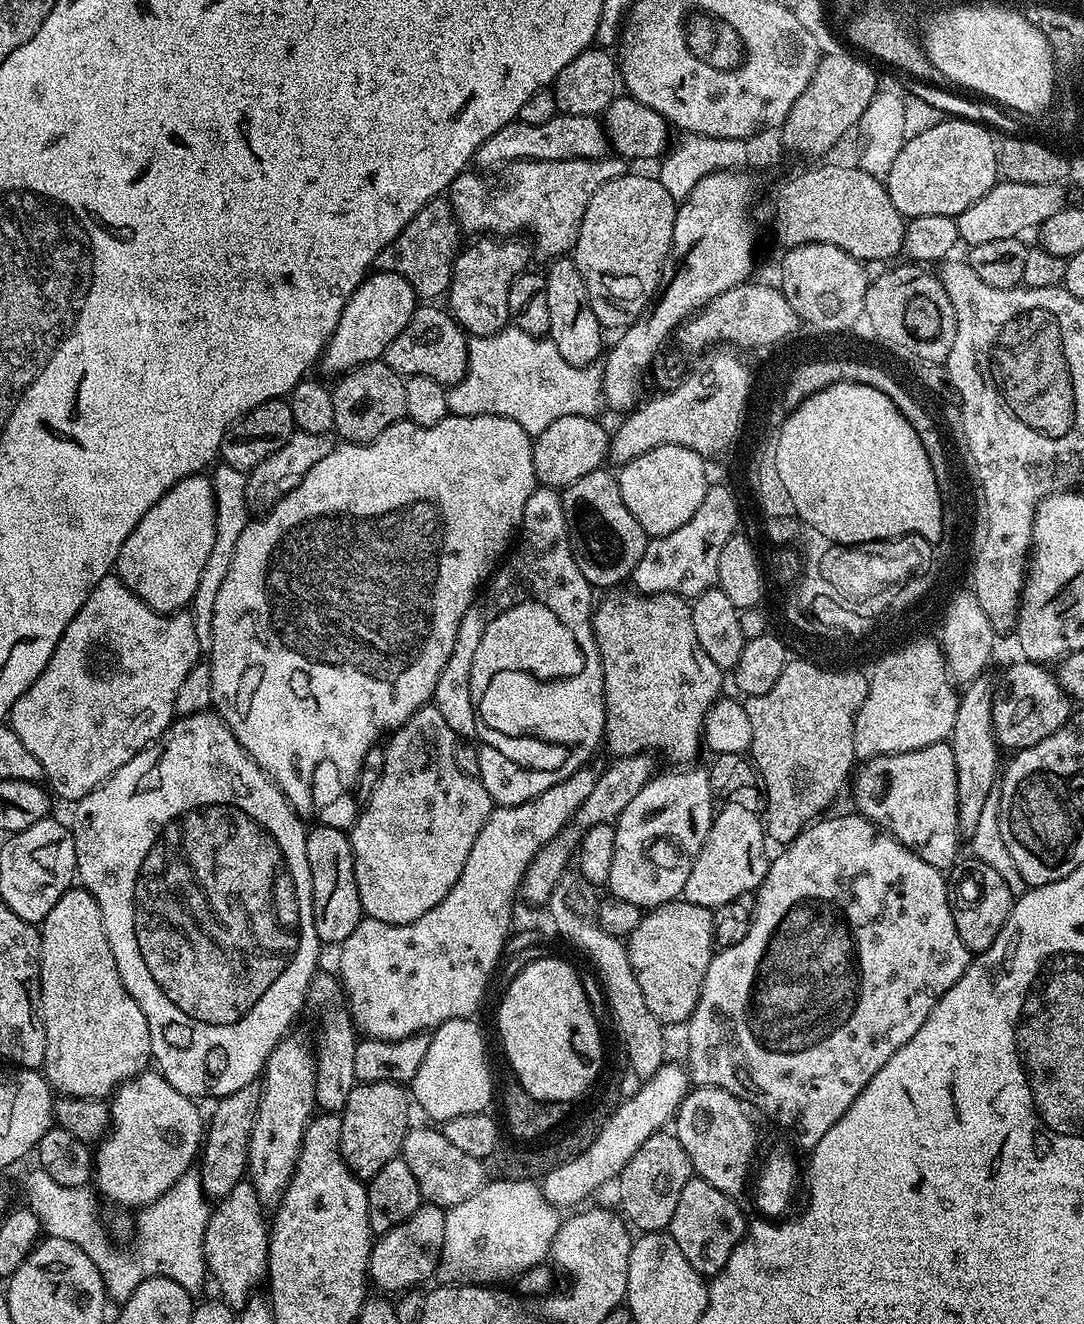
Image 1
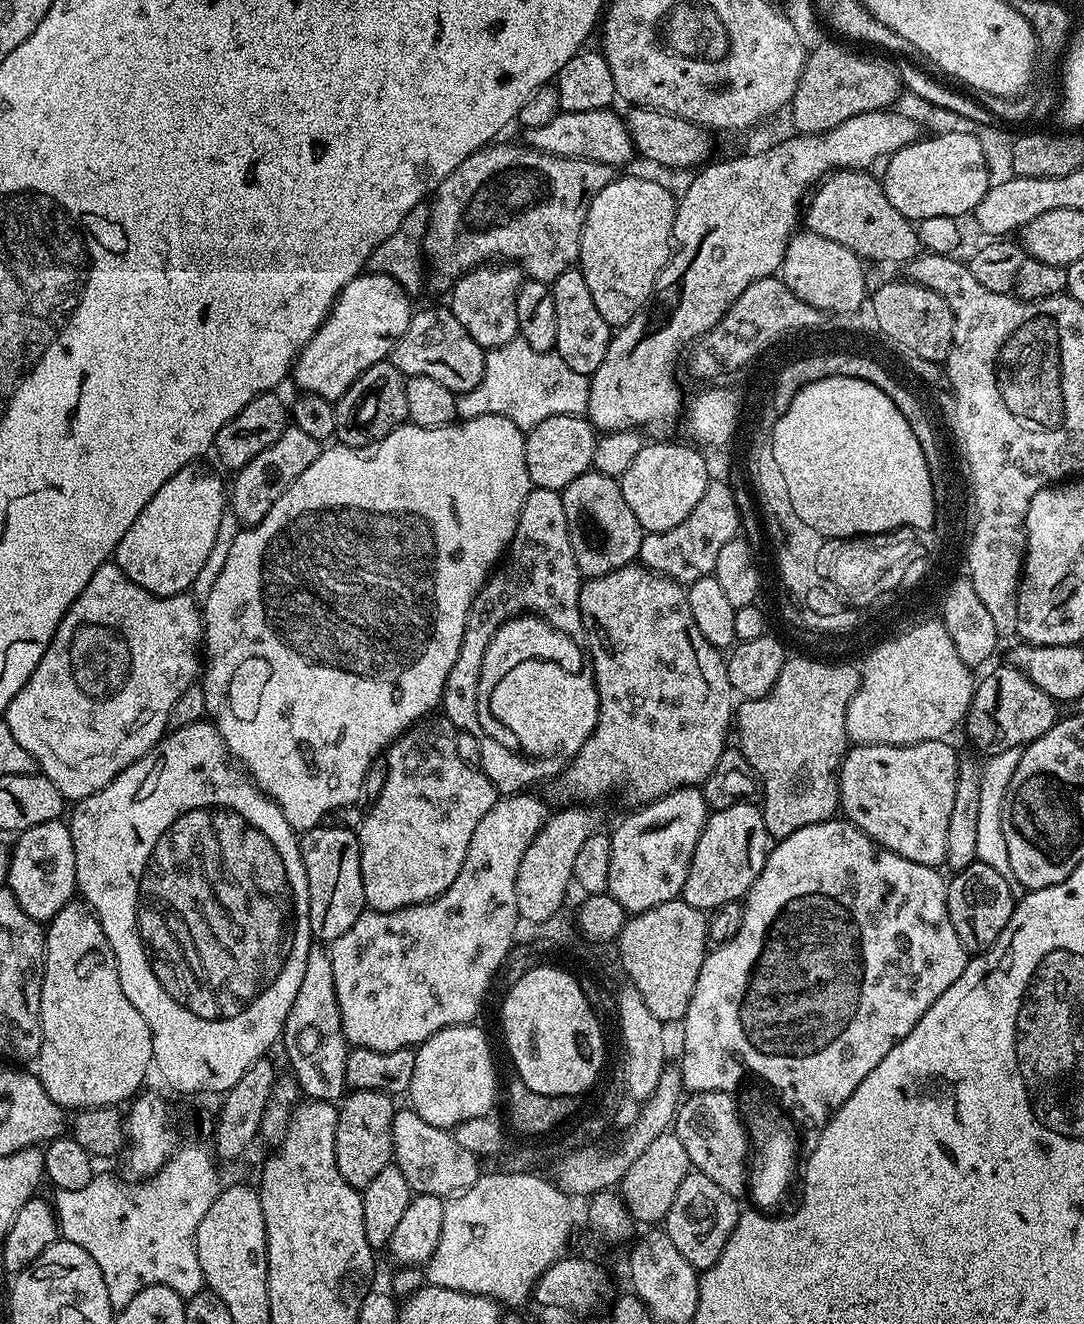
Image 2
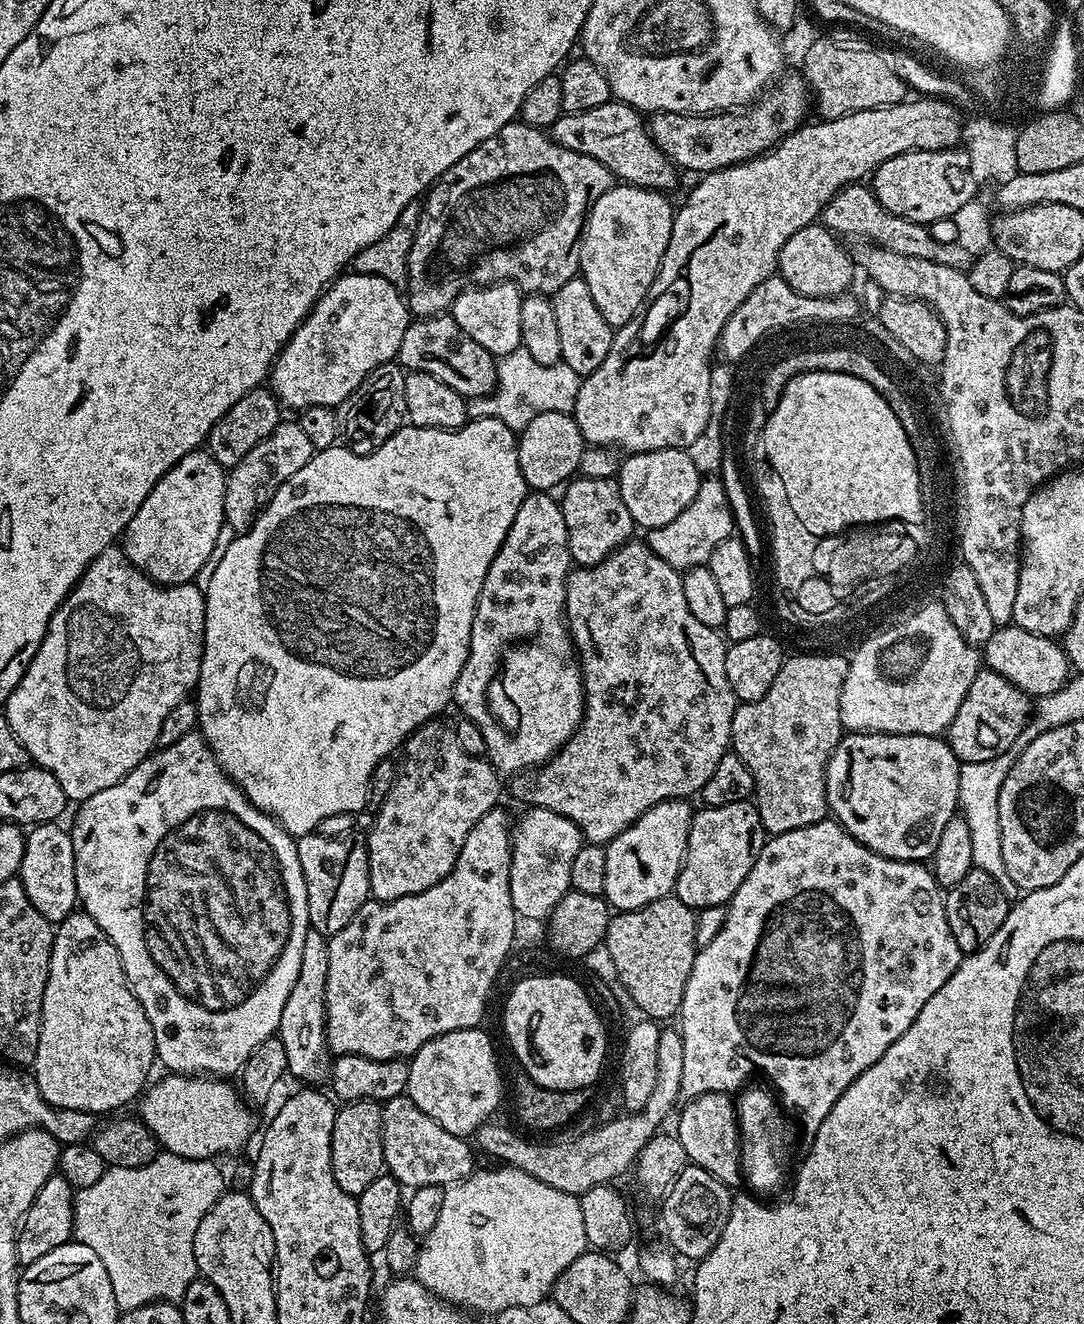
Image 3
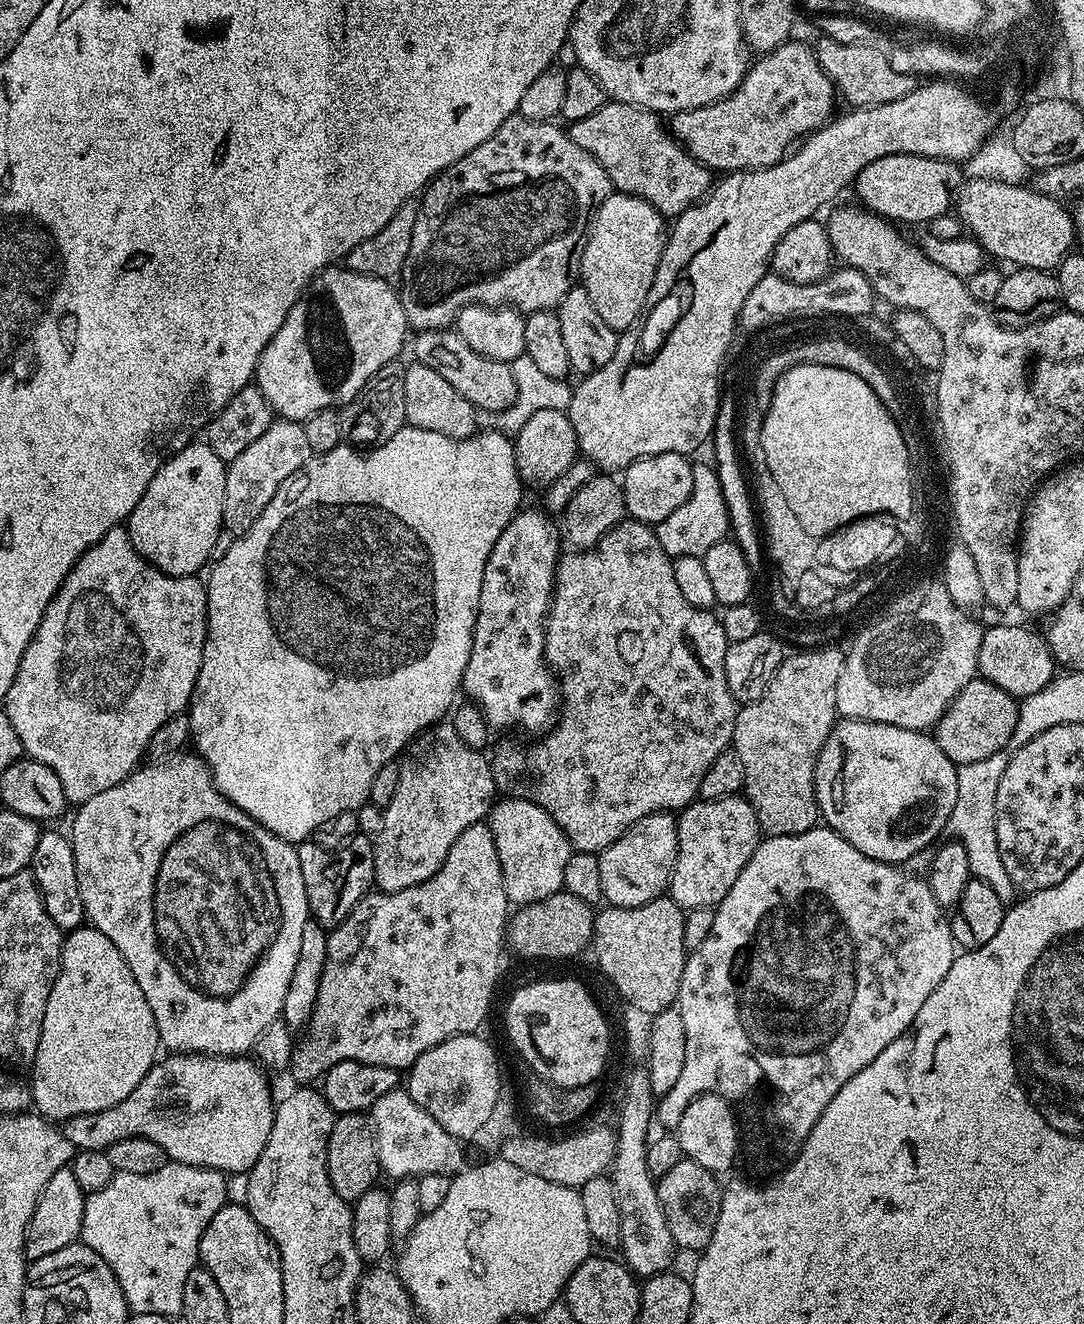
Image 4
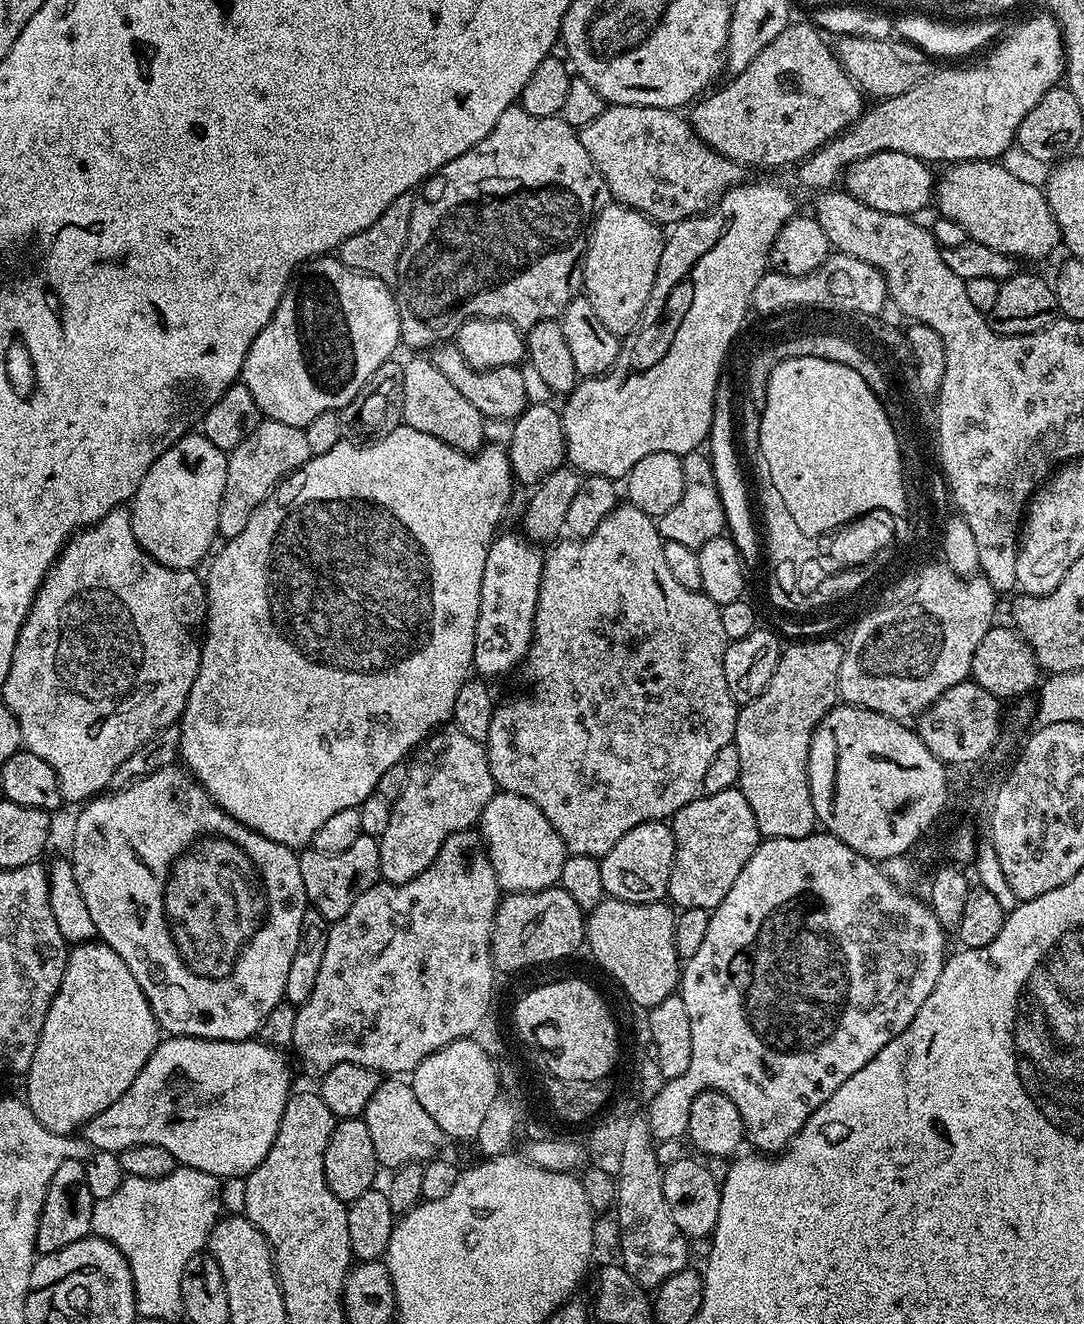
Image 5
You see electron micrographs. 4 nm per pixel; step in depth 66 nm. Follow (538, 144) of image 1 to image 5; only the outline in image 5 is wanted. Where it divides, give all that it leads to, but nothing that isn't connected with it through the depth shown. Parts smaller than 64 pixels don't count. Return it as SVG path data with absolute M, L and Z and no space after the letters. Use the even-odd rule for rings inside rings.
M613 104L605 107L604 112L590 122L590 126L579 129L582 146L586 146L586 154L590 154L594 166L598 166L607 195L614 198L615 203L638 210L661 226L675 226L681 220L707 212L745 179L745 169L741 165L703 144L691 123L680 115L679 111L670 108Z

